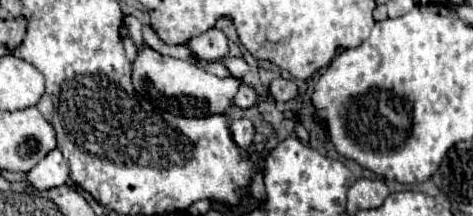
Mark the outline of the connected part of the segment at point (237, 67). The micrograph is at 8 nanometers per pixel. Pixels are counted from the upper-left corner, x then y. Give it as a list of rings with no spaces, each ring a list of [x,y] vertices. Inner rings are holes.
[[[228,57],[228,60],[226,60],[224,64],[226,64],[226,68],[228,68],[234,76],[238,76],[238,78],[242,78],[242,76],[248,72],[248,64],[246,64],[242,58]]]

